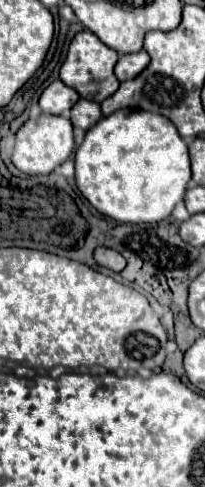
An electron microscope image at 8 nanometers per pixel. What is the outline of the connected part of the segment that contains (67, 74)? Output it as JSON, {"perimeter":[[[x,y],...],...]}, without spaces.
{"perimeter":[[[84,30],[84,32],[78,32],[72,38],[70,48],[68,48],[68,56],[66,56],[66,60],[64,60],[62,68],[60,68],[60,78],[62,78],[64,84],[74,88],[82,98],[102,102],[108,96],[112,96],[120,86],[120,82],[118,82],[118,78],[114,74],[116,60],[118,60],[118,54],[112,48],[108,48],[90,30]]]}

